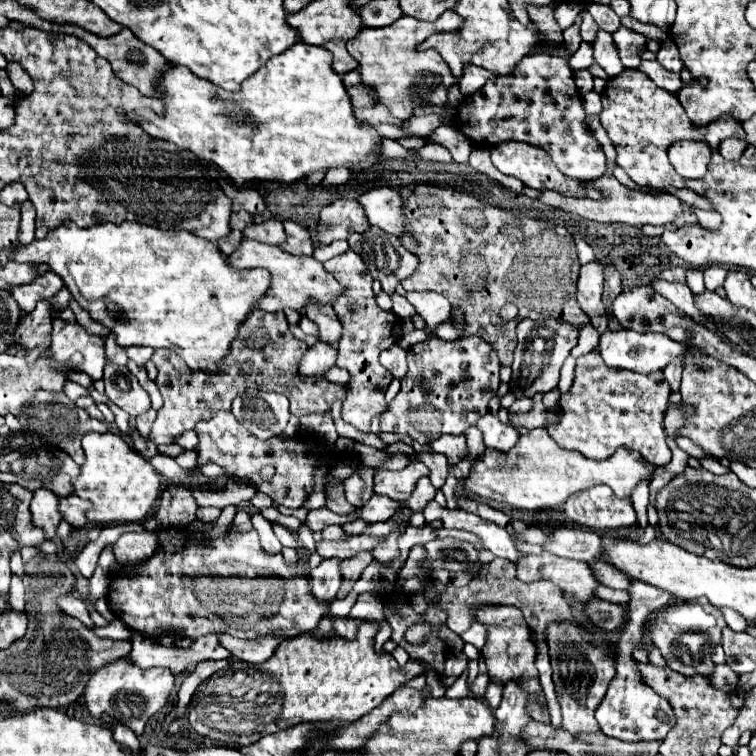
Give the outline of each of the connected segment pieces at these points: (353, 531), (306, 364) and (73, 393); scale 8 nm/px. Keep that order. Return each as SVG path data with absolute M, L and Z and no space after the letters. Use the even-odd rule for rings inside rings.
M355 519L355 521L343 523L341 527L343 527L345 535L361 535L361 533L365 531L365 527L369 527L369 523L367 523L367 521L363 521L363 519Z
M317 341L303 357L299 365L299 377L325 377L325 373L335 367L335 357L337 353L331 345Z
M69 380L69 383L64 387L64 394L75 401L77 397L89 397L89 389L85 389L85 387Z

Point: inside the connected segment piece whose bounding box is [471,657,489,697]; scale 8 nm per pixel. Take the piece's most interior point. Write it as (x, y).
(482, 681)

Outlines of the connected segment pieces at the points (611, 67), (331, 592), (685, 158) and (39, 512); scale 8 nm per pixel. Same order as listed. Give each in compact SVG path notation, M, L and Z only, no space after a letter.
M599 29L597 39L593 41L593 49L595 49L593 51L595 61L605 69L605 73L609 77L615 77L615 75L619 75L625 69L621 59L619 59L619 51L615 47L615 41L613 41L613 37L609 33Z
M323 559L323 563L311 571L311 587L317 599L325 599L325 601L335 599L341 587L339 565L341 559Z
M677 141L669 147L669 161L685 179L701 179L711 161L711 149L703 141Z
M37 489L33 493L31 513L33 513L33 523L45 531L47 539L55 539L57 525L63 521L63 515L59 511L59 497L53 491Z

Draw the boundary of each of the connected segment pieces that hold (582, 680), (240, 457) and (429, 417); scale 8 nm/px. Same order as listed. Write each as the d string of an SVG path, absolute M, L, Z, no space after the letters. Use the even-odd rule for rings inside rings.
M549 623L545 637L553 667L555 693L563 713L561 727L573 735L599 731L595 709L599 707L609 681L615 677L615 659L611 659L611 655L607 655L605 651L595 651L595 647L591 647L591 643L583 639L583 631L579 631L577 627L567 627L567 623Z
M217 411L213 413L213 417L209 421L199 421L195 425L195 433L199 435L199 443L197 443L197 453L199 453L199 465L205 461L215 461L219 467L225 469L225 473L229 477L237 477L241 481L251 481L257 485L259 493L269 495L275 503L297 509L301 507L303 499L307 495L313 493L315 489L315 469L325 469L325 493L327 493L327 503L325 507L337 515L349 515L353 511L357 511L345 497L343 491L343 483L333 483L331 481L331 469L335 465L343 465L345 459L341 455L337 455L335 451L319 455L311 451L311 439L301 437L301 435L293 435L293 437L283 437L283 435L275 435L267 441L263 439L255 439L255 435L251 435L247 429L241 427L241 423L229 413L229 411ZM263 467L275 467L275 475L265 481L263 479Z
M429 335L427 341L409 349L407 361L409 371L401 379L401 391L391 401L389 411L381 417L381 431L397 433L401 437L407 435L421 445L427 445L445 433L465 433L469 425L479 421L479 415L489 411L487 403L501 385L499 357L491 345L473 335L455 341Z

